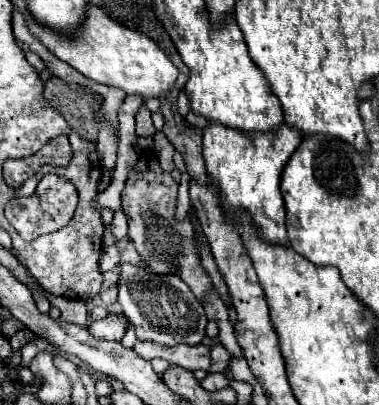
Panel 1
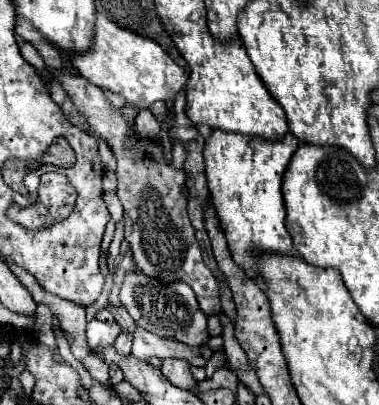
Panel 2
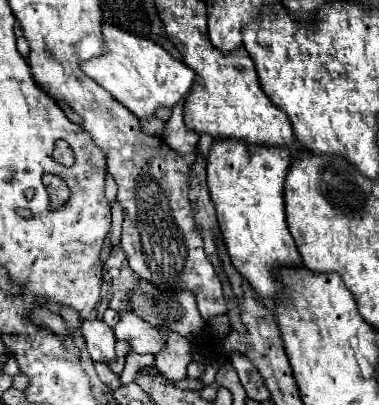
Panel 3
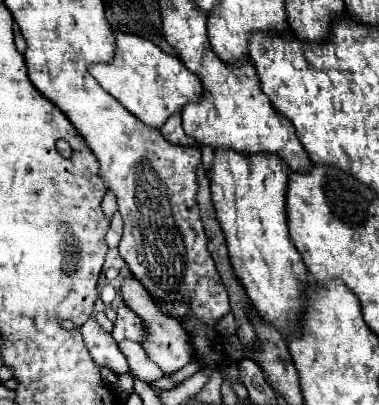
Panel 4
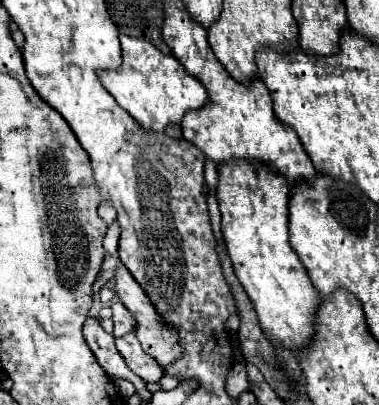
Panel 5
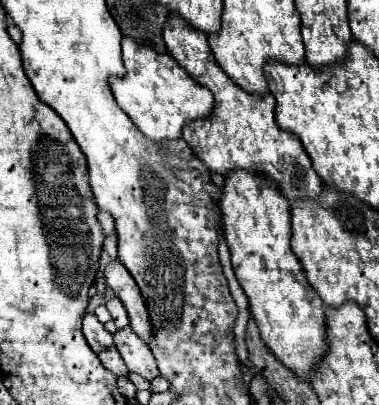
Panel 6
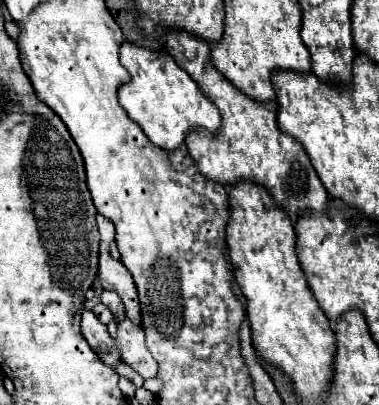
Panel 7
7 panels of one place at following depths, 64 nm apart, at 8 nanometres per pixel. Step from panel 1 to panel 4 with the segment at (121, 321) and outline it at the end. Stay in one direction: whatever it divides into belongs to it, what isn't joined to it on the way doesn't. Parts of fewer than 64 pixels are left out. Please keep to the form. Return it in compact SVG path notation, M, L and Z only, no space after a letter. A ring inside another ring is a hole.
M94 318L86 320L80 326L80 334L84 338L84 344L86 344L92 360L98 366L106 366L114 374L118 374L118 376L124 374L124 372L128 372L128 362L126 362L124 354L118 350L116 340Z

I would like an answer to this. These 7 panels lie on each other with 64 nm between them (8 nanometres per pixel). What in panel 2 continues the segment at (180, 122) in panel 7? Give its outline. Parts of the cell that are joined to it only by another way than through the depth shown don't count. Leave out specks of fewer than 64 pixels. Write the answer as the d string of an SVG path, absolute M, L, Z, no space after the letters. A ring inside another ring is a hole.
M96 14L92 48L86 54L68 54L66 58L88 82L110 92L120 92L126 102L138 110L150 108L150 104L156 100L174 100L178 90L188 82L184 70L152 38L120 28L102 14Z

